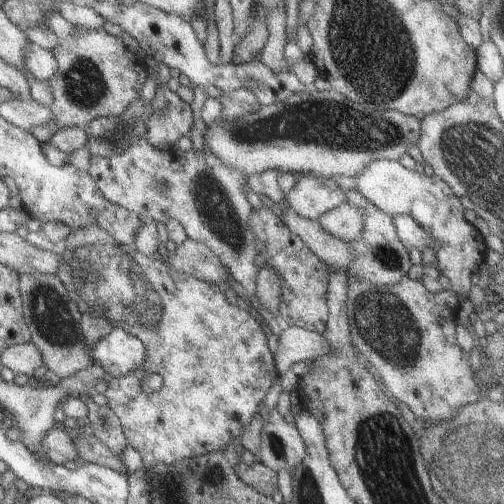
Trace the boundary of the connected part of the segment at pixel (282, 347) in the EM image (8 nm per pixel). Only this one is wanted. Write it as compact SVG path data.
M288 326L278 336L278 346L274 350L277 374L291 368L294 362L316 360L328 354L328 344L322 334L300 327Z

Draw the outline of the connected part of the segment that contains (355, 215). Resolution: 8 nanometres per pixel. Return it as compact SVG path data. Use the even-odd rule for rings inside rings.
M344 201L317 219L328 234L341 238L344 242L350 242L358 236L362 228L362 216L363 212L360 212L358 207Z

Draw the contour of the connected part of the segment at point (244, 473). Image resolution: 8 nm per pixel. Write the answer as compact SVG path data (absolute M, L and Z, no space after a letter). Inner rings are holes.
M255 460L252 464L240 462L234 466L234 470L236 470L236 476L246 486L251 486L260 494L272 497L274 492L278 490L277 472L261 461Z

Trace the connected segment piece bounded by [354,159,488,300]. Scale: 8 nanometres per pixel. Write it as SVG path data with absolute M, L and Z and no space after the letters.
M378 159L370 162L358 176L355 189L370 204L390 216L412 216L430 234L436 255L436 267L442 276L448 278L448 290L452 290L460 300L468 299L470 278L476 268L482 268L486 255L486 242L473 224L464 218L464 207L460 197L438 176L427 176L416 169L409 170L399 160Z

